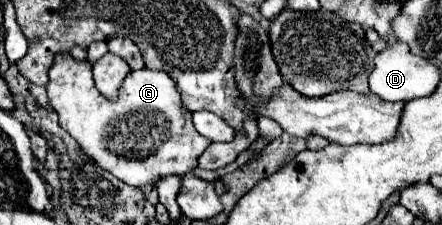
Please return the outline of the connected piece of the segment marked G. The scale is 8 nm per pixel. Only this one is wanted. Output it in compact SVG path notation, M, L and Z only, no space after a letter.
M58 53L54 57L54 65L50 67L50 81L48 81L48 99L52 109L58 113L58 123L64 131L68 131L80 145L80 149L96 161L102 169L116 175L120 181L132 187L146 187L154 185L158 179L168 175L184 175L198 165L198 157L206 147L212 143L210 139L202 137L194 125L192 115L180 101L180 93L176 91L176 83L170 75L162 71L130 71L120 87L118 99L106 99L92 81L92 65L88 61L78 61L70 53Z

